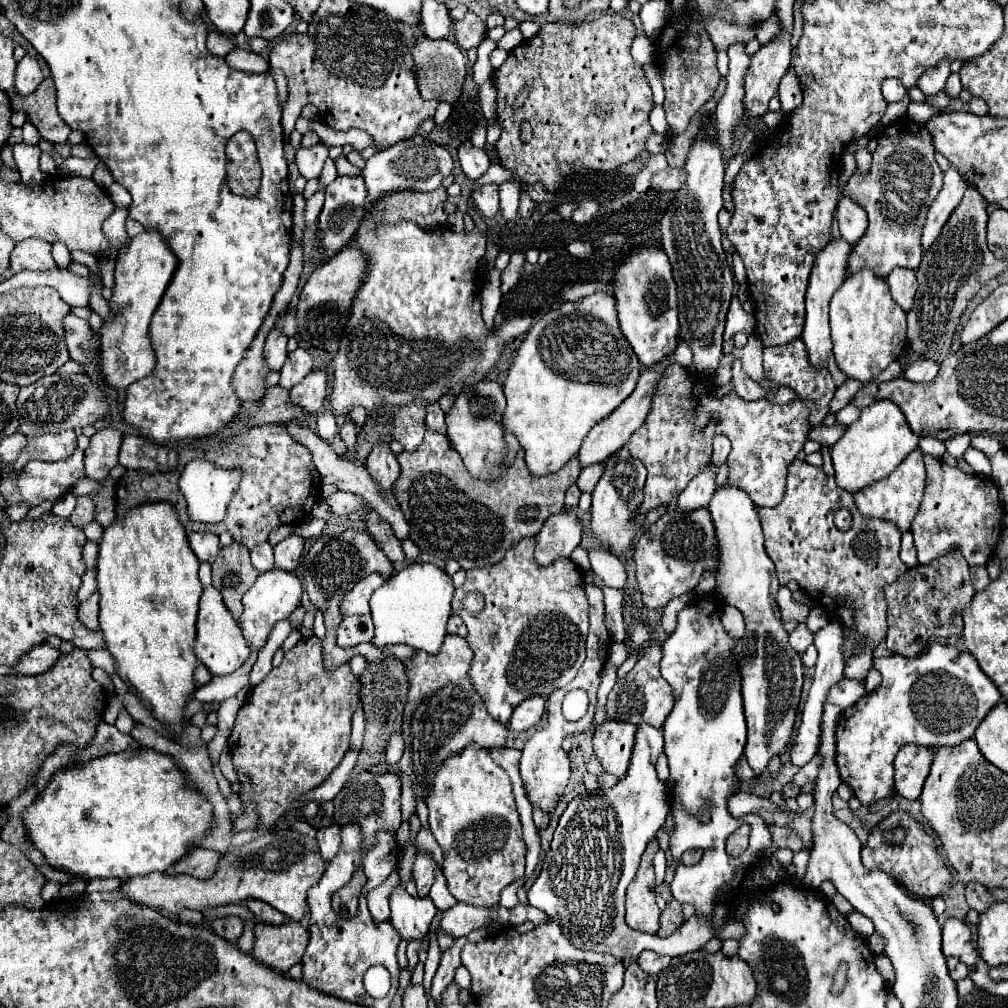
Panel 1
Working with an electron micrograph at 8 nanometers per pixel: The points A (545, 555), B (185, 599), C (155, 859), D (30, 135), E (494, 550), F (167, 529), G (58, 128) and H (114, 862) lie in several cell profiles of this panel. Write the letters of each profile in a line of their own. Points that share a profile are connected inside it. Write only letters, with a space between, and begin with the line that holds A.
A
B F
C H
D
E
G

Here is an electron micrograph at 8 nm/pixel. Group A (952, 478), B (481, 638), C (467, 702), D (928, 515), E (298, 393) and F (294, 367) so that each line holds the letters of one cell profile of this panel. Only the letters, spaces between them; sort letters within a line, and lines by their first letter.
A D
B
C
E
F

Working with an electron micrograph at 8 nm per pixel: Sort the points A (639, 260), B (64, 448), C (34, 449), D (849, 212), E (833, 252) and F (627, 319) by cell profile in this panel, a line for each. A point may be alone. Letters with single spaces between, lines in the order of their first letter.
A F
B C
D
E

